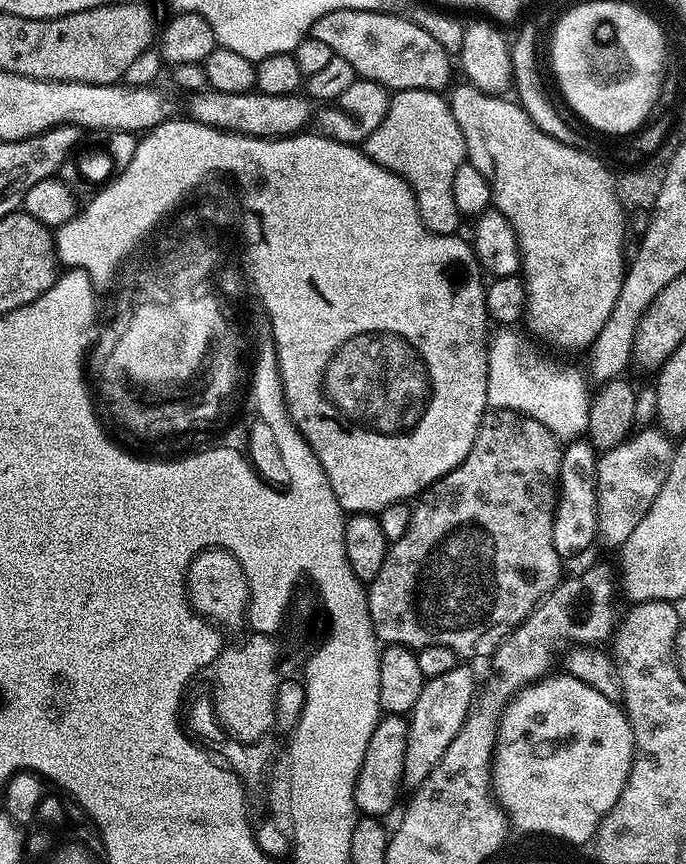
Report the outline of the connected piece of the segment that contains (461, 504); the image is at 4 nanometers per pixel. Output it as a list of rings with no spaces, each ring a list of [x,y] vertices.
[[[497,408],[495,410],[489,410],[485,412],[482,422],[478,426],[478,434],[474,438],[474,446],[470,446],[470,454],[466,454],[466,458],[462,458],[462,462],[454,470],[450,470],[442,478],[438,478],[429,488],[424,489],[420,493],[418,499],[415,501],[412,517],[410,518],[410,527],[407,528],[406,534],[402,534],[402,538],[391,541],[386,558],[382,562],[382,570],[378,570],[378,574],[367,585],[368,589],[368,613],[372,619],[372,625],[376,631],[376,638],[380,641],[381,645],[387,646],[389,644],[397,644],[403,648],[411,648],[413,650],[419,650],[426,646],[446,646],[450,650],[454,650],[454,654],[457,658],[468,658],[464,656],[484,656],[484,658],[491,657],[492,653],[496,651],[496,648],[509,634],[515,630],[517,626],[525,620],[531,612],[536,609],[537,604],[540,603],[544,597],[549,596],[553,590],[556,589],[556,585],[560,583],[562,579],[562,573],[560,573],[560,565],[562,565],[562,559],[558,552],[554,548],[554,522],[555,512],[558,497],[558,485],[560,483],[560,463],[563,460],[563,451],[561,441],[550,430],[546,430],[546,426],[542,426],[542,422],[538,422],[534,418],[524,416],[521,412],[511,412],[505,408]]]

